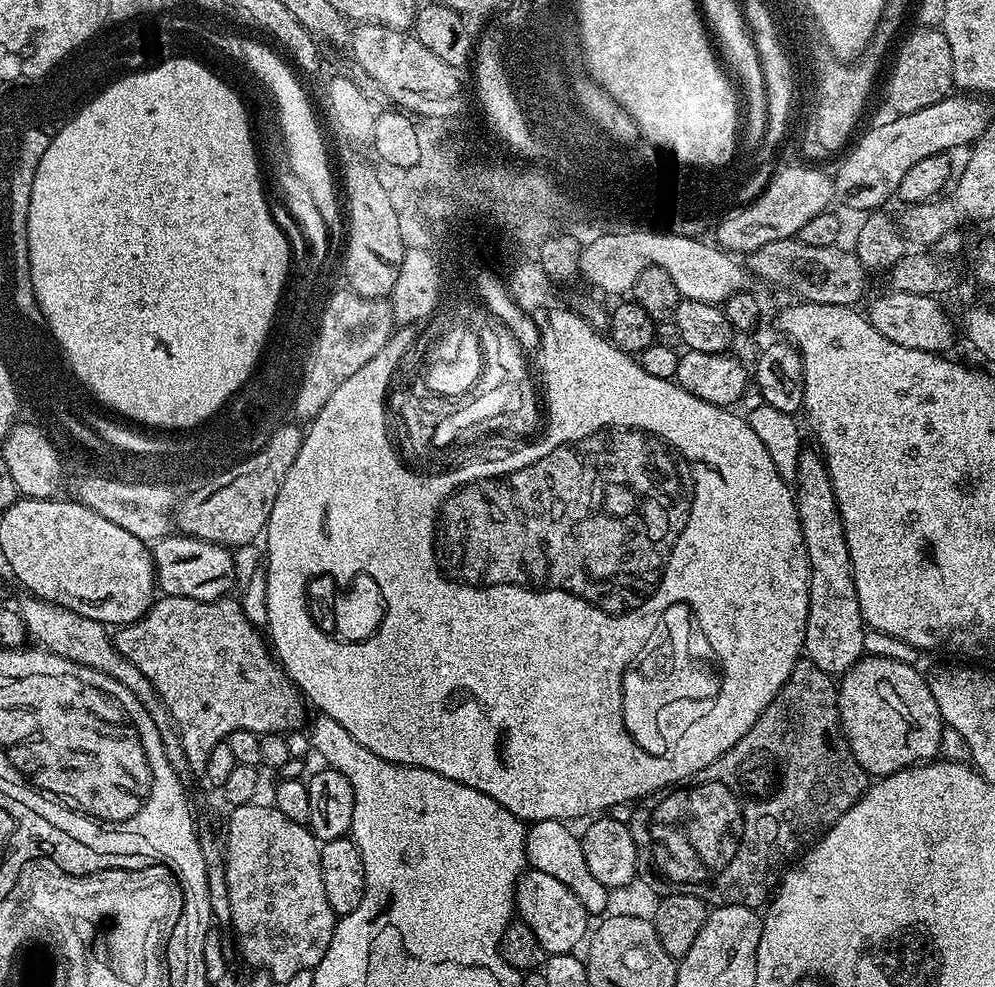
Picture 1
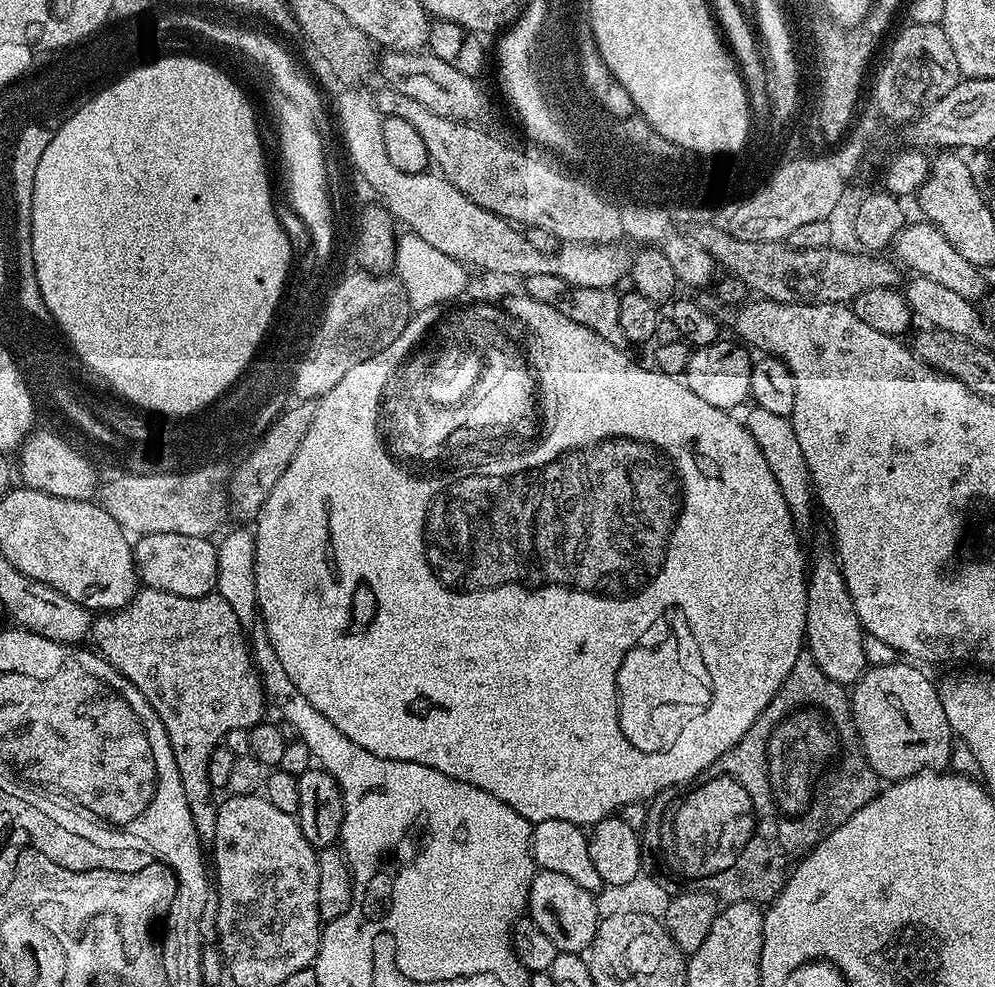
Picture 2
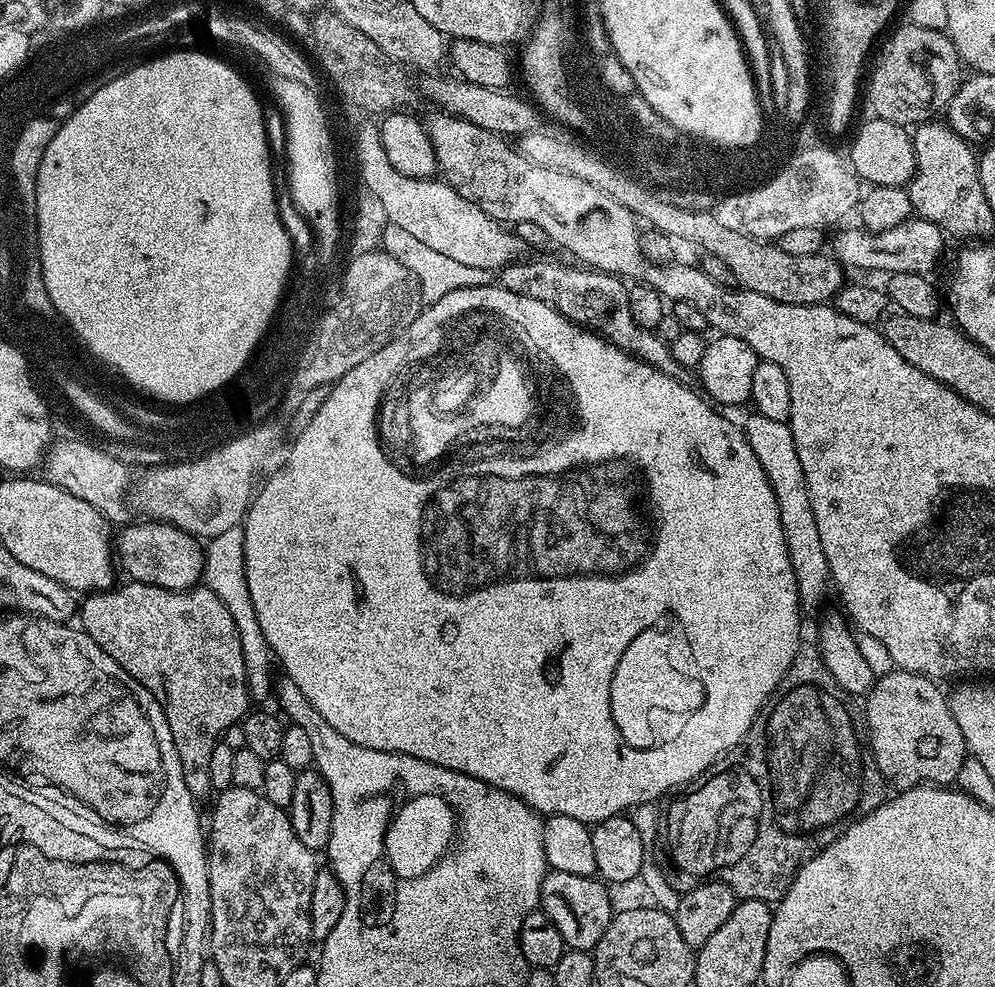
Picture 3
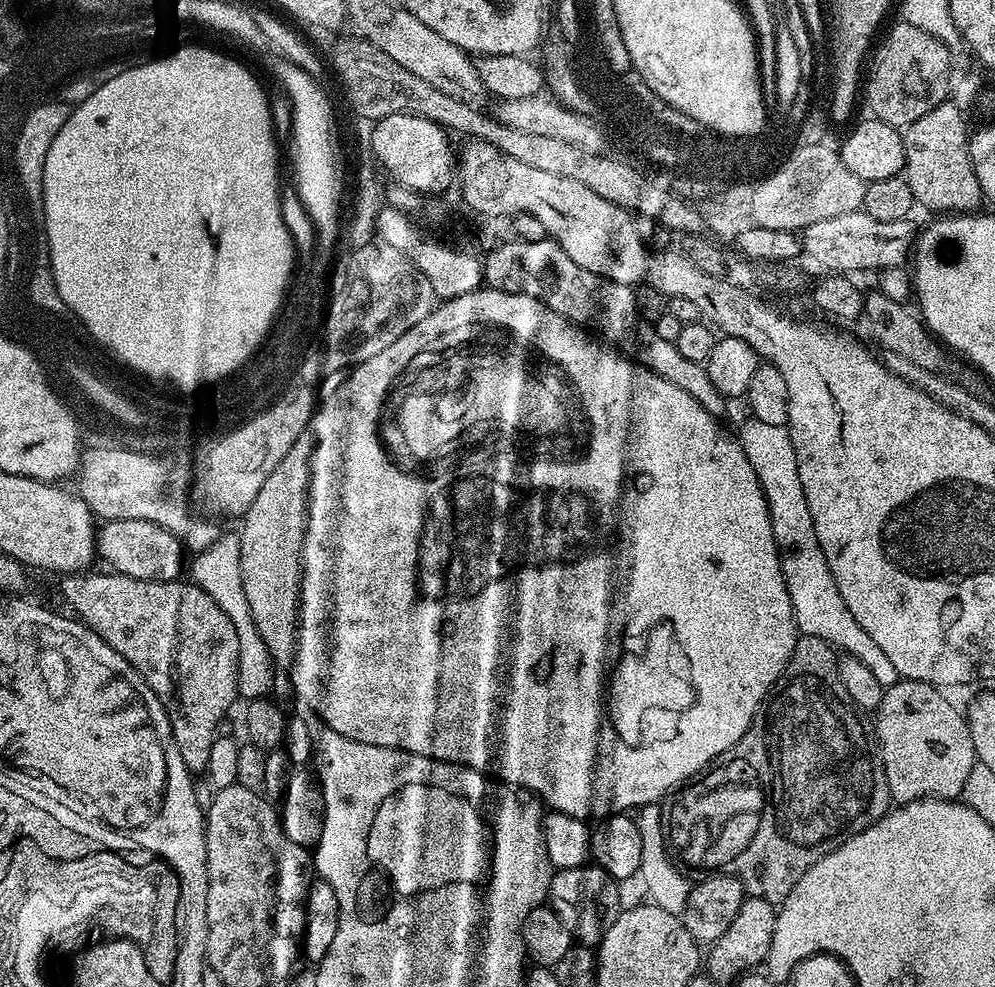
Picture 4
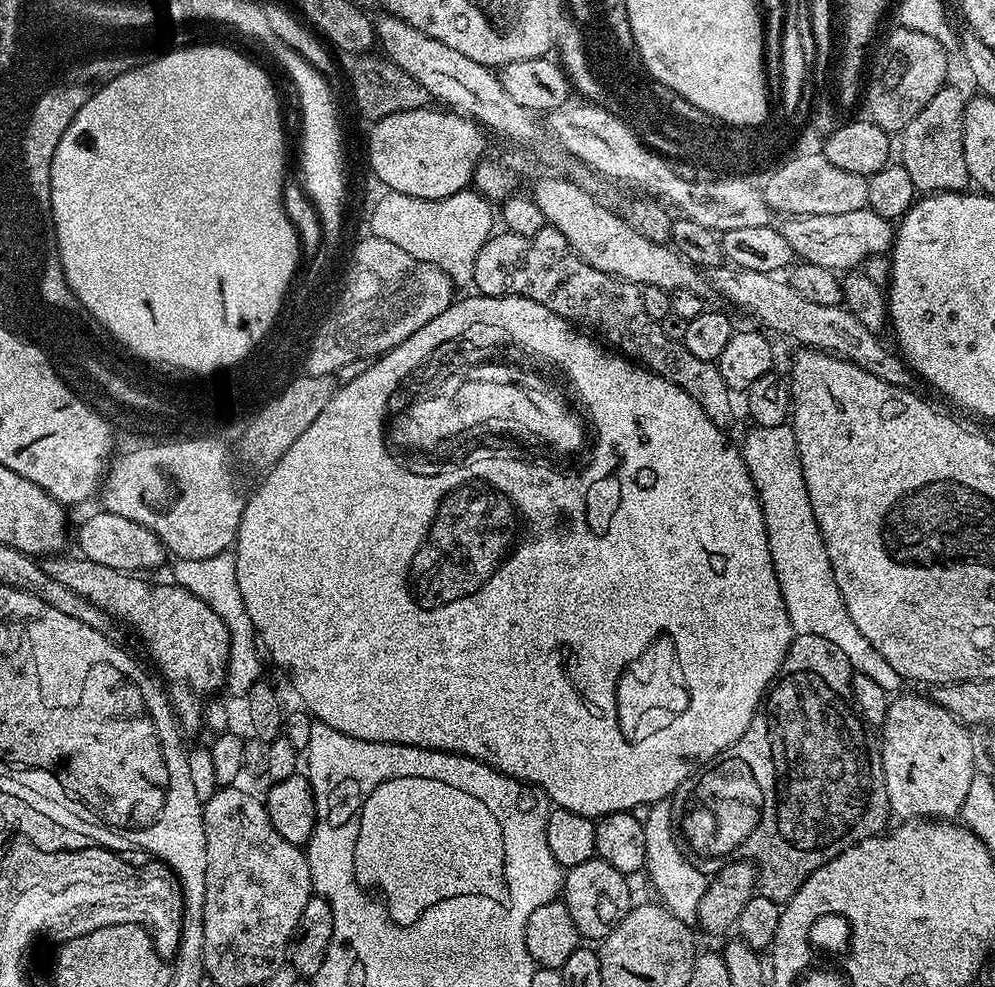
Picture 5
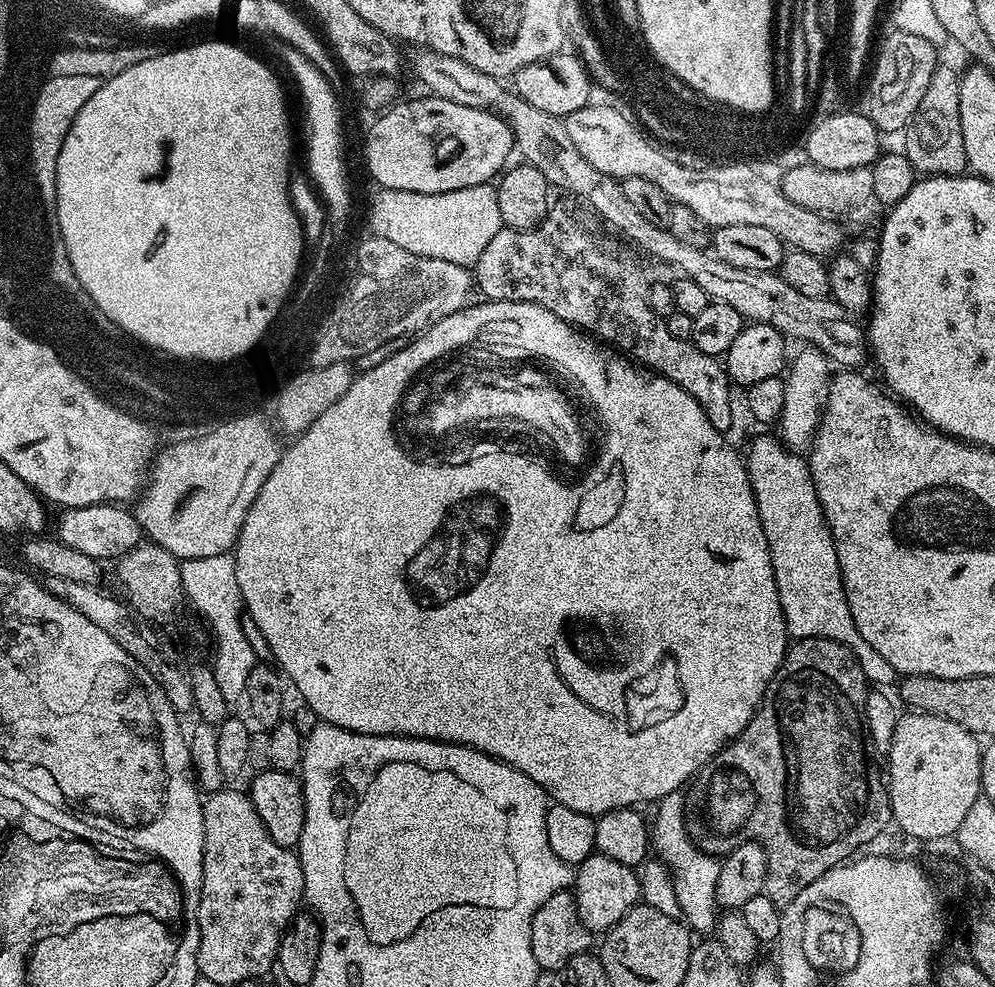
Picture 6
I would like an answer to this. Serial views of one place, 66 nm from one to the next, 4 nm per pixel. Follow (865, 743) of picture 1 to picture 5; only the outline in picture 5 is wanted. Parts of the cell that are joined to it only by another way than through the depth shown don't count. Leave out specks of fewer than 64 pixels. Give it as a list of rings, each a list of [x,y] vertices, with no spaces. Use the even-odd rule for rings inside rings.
[[[900,696],[888,705],[888,713],[882,725],[884,748],[882,747],[882,770],[886,782],[886,798],[893,817],[901,816],[904,822],[913,820],[943,821],[960,815],[962,802],[966,802],[966,793],[970,791],[970,778],[978,774],[976,768],[976,748],[972,745],[972,736],[967,727],[956,717],[938,706],[936,701],[924,696]]]

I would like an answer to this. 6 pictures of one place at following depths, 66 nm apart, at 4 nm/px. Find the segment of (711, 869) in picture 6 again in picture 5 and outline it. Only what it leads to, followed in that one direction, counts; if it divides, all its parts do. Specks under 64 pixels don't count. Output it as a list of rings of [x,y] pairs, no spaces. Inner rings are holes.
[[[669,799],[659,800],[649,805],[643,829],[646,839],[646,862],[644,870],[649,883],[659,898],[659,901],[668,908],[676,918],[679,918],[688,927],[697,925],[698,904],[702,900],[707,884],[707,875],[703,875],[698,869],[687,862],[687,855],[681,850],[676,827],[672,821],[672,804]]]

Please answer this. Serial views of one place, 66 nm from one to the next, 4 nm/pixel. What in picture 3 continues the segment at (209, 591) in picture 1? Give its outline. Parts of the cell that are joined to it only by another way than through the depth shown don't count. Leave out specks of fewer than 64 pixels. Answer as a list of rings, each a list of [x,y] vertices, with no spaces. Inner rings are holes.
[[[129,523],[123,529],[125,532],[118,536],[118,564],[122,572],[124,567],[128,575],[125,577],[138,584],[153,584],[179,592],[197,587],[204,575],[204,548],[201,541],[181,528],[175,528],[173,524],[140,523],[144,524]]]

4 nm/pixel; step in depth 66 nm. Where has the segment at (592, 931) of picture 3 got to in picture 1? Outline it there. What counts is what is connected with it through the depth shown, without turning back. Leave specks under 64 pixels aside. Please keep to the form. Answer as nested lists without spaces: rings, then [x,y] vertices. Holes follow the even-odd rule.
[[[528,868],[516,883],[516,903],[514,912],[526,926],[534,932],[534,938],[544,947],[545,953],[557,956],[563,952],[575,953],[590,932],[590,917],[587,910],[574,898],[558,878],[551,874],[542,874],[542,870]]]

